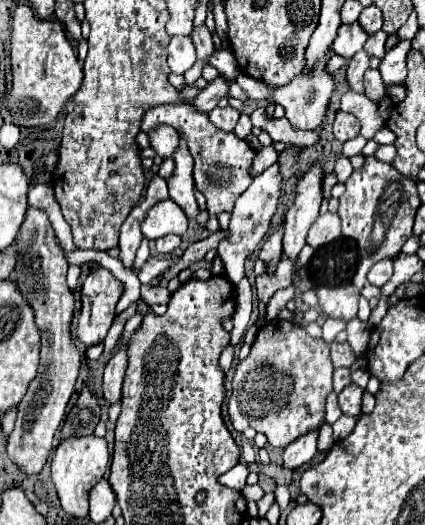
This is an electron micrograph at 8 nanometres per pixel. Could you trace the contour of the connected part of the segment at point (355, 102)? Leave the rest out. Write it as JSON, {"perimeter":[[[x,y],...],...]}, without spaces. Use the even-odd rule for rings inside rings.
{"perimeter":[[[348,90],[342,96],[340,110],[350,112],[350,114],[354,114],[360,120],[360,124],[362,124],[362,132],[360,134],[366,140],[372,140],[374,134],[384,126],[384,120],[378,114],[378,106],[372,100],[368,100],[364,94],[356,94],[356,92]]]}

